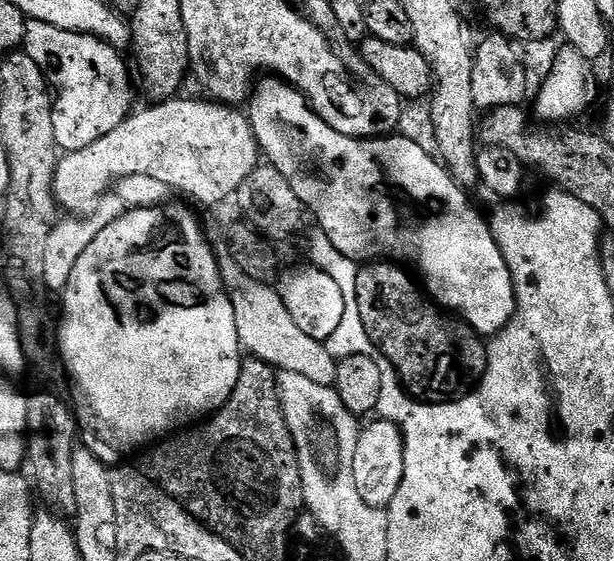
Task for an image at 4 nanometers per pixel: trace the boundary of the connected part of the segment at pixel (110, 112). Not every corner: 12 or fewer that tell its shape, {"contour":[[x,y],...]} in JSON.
{"contour":[[26,22],[24,51],[54,96],[59,150],[132,112],[123,54],[87,33]]}

